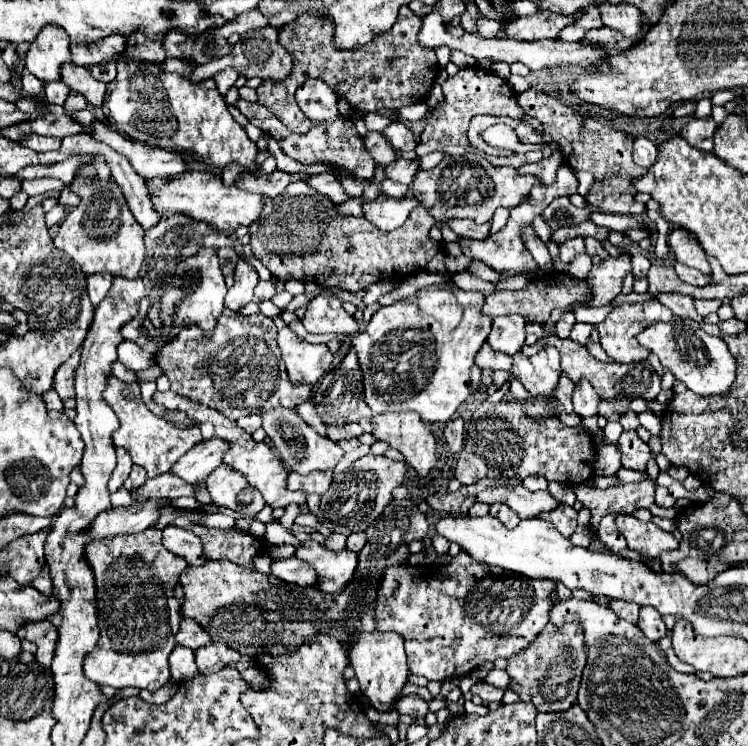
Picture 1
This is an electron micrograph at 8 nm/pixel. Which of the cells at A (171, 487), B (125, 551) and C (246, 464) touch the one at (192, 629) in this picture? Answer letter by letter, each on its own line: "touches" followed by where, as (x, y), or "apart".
A: apart
B: touches (177, 631)
C: apart

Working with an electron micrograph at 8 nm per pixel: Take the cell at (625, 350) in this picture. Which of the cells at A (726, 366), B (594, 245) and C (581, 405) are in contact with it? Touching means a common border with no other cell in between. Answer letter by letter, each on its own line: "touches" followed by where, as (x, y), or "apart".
A: touches (648, 328)
B: apart
C: apart

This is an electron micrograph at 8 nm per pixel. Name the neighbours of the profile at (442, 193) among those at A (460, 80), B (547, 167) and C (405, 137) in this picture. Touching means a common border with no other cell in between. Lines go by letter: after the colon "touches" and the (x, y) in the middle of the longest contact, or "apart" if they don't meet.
A: touches (467, 153)
B: touches (530, 175)
C: apart

